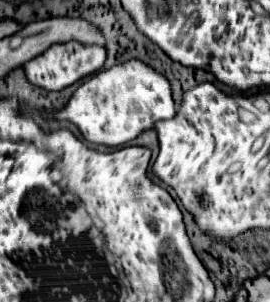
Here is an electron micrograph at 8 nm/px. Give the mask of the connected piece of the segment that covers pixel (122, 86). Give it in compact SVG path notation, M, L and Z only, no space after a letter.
M131 59L127 63L99 71L83 81L67 107L55 113L55 119L75 123L81 135L91 143L105 143L115 147L135 139L141 131L151 129L155 121L171 119L173 115L175 103L171 99L169 81L145 63Z

